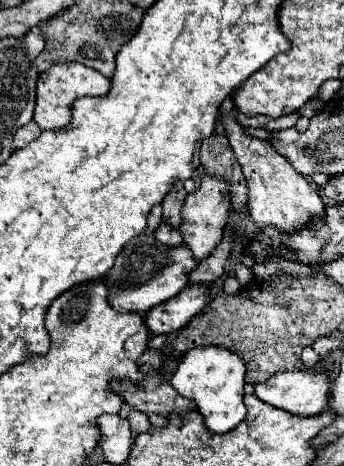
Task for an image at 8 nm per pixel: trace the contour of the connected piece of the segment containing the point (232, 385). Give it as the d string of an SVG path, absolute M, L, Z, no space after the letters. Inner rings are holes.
M191 349L183 361L179 361L173 377L171 377L173 389L195 401L197 411L203 415L203 423L209 429L209 433L229 433L235 429L247 415L247 409L243 405L243 385L245 385L245 369L243 361L235 357L235 353L227 353L225 349Z

